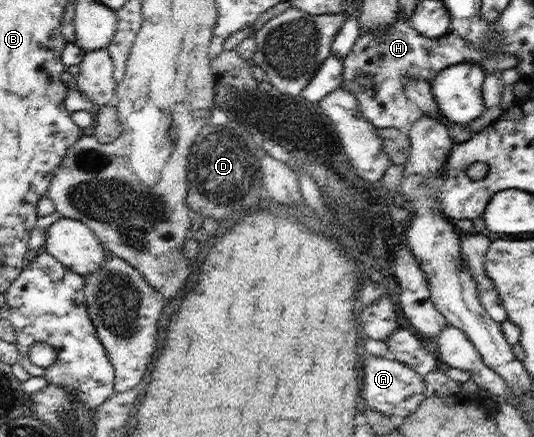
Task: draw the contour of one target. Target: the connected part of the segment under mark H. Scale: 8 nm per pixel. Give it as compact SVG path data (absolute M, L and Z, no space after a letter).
M398 19L390 27L361 34L350 54L342 60L342 86L358 98L362 115L369 119L373 126L408 129L416 117L412 115L409 99L404 91L407 75L414 79L432 81L438 72L448 67L460 63L482 64L488 57L496 55L495 47L498 42L501 42L501 37L474 49L467 39L451 30L442 37L432 39L420 35L411 20Z

